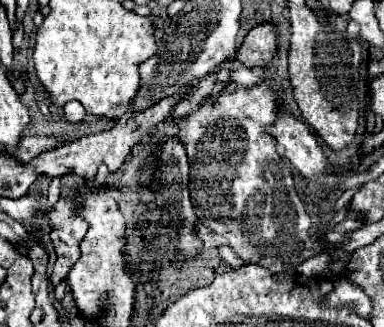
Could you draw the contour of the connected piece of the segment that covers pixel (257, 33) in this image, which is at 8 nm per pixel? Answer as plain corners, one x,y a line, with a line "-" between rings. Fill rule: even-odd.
264,23
264,25
254,27
246,35
246,39
244,39
242,47
236,51
234,59
240,61
246,67
254,67
254,65
264,67
274,59
276,45
278,45
276,25
274,23

